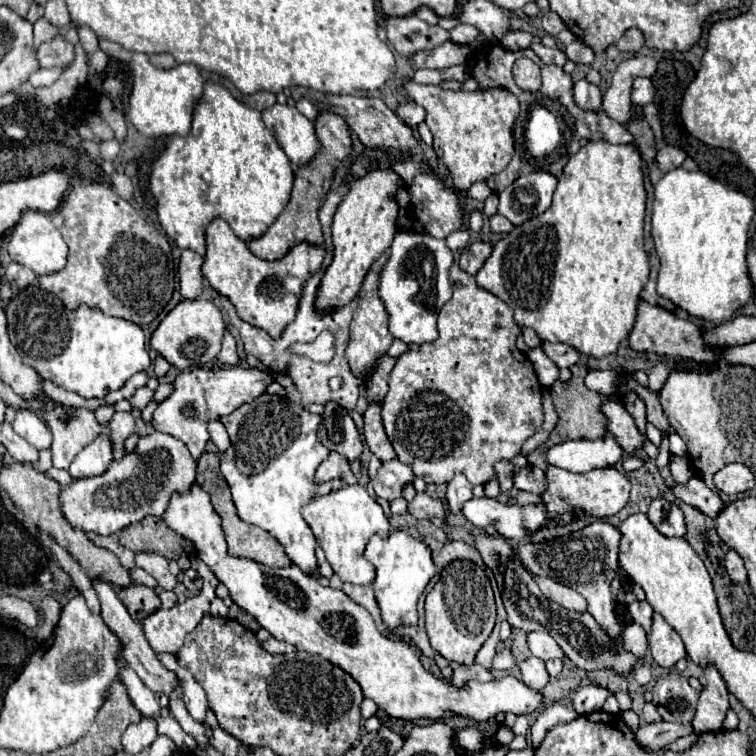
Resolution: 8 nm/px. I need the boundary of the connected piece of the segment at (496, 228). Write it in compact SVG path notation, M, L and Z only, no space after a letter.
M501 214L491 216L489 224L491 224L491 232L511 232L511 228L513 228L513 224L505 216L501 216Z

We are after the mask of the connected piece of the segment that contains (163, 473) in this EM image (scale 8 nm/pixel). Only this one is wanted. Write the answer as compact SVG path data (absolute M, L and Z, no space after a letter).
M163 432L143 436L137 450L113 462L103 476L73 480L65 486L61 492L63 516L83 532L97 532L99 536L121 532L147 514L163 516L171 494L187 492L195 482L195 468L197 464L181 440Z

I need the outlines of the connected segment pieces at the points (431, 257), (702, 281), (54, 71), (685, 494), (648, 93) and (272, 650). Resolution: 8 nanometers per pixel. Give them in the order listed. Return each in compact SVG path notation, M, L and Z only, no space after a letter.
M397 232L391 256L379 274L379 298L389 314L389 330L405 344L425 344L437 338L437 312L451 298L449 268L453 252L445 240L417 232Z
M675 168L667 172L653 190L653 212L651 212L651 236L655 242L655 252L661 260L661 270L657 278L657 292L671 300L681 310L691 316L709 320L709 322L725 322L735 314L741 306L745 306L753 298L753 284L747 274L747 230L749 222L755 214L753 202L737 192L727 188L725 184L713 180L705 172L689 172L683 168Z
M49 68L49 70L35 70L33 72L33 88L39 88L39 86L51 86L59 74L63 72L63 68Z
M693 476L687 484L675 484L673 486L673 494L683 500L685 504L689 506L695 506L697 510L701 510L703 514L715 518L723 508L725 508L725 502L721 500L721 496L713 490L709 490L701 478Z
M635 78L633 82L633 90L631 90L631 100L633 104L639 104L639 106L645 106L653 100L655 96L655 88L653 88L653 82L649 78Z
M259 630L257 632L257 640L259 640L259 644L269 652L269 654L291 654L291 652L295 652L295 646L293 644L289 644L289 642L281 642L281 640L277 640L277 638L273 638L267 630Z

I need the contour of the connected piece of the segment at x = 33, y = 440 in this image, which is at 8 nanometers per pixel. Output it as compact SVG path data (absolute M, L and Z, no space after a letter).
M17 410L13 430L21 438L25 438L31 446L35 446L37 450L51 448L51 432L49 432L49 428L29 410Z

